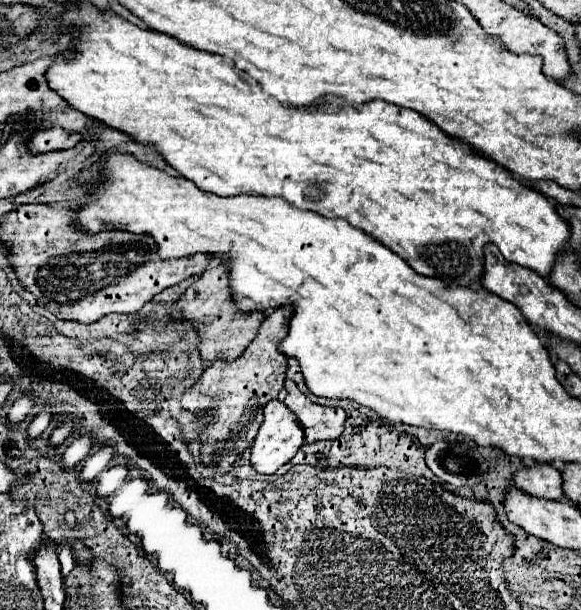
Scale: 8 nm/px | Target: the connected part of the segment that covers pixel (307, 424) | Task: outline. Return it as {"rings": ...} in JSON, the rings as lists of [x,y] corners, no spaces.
{"rings":[[[286,380],[286,398],[284,404],[296,414],[306,442],[332,440],[344,432],[346,414],[342,408],[330,408],[314,404],[306,394],[302,394],[294,380]]]}

